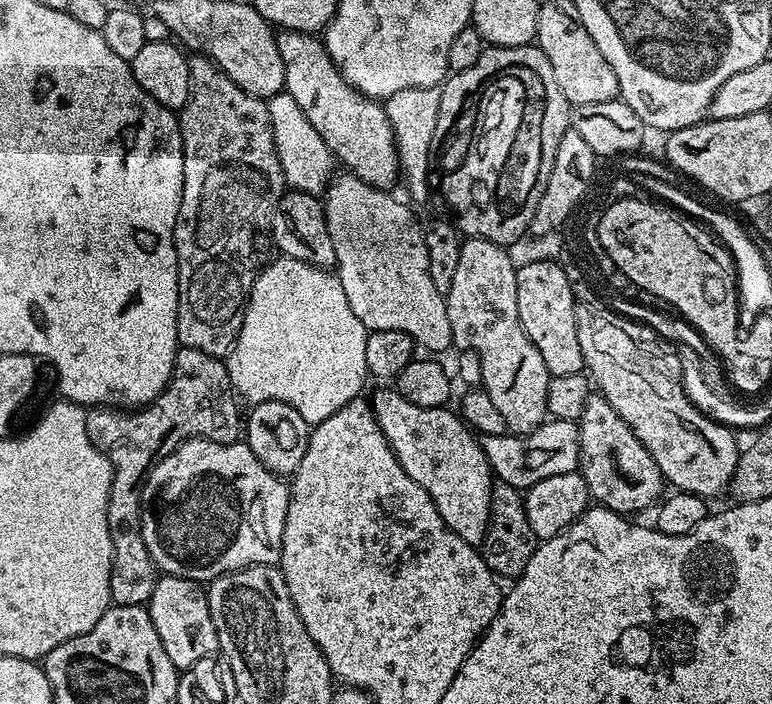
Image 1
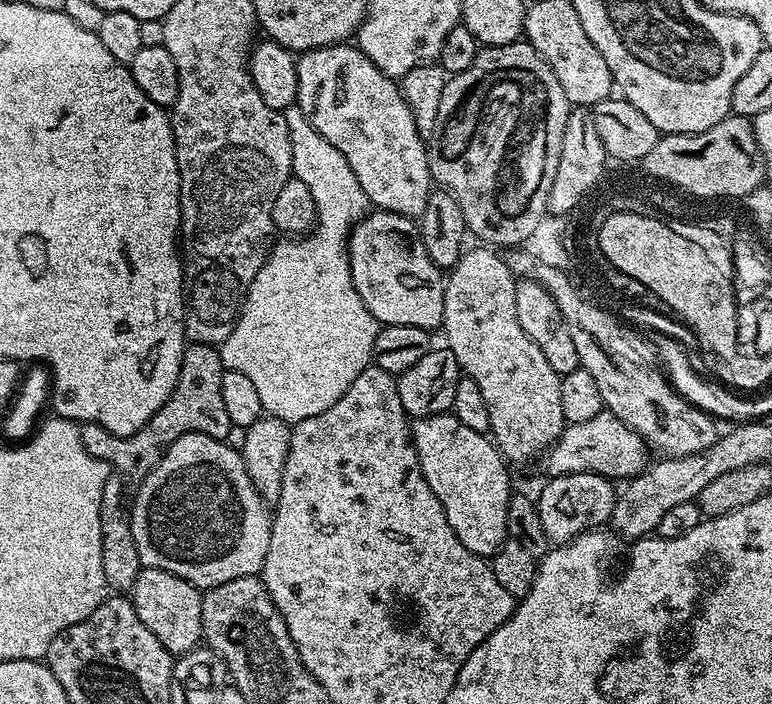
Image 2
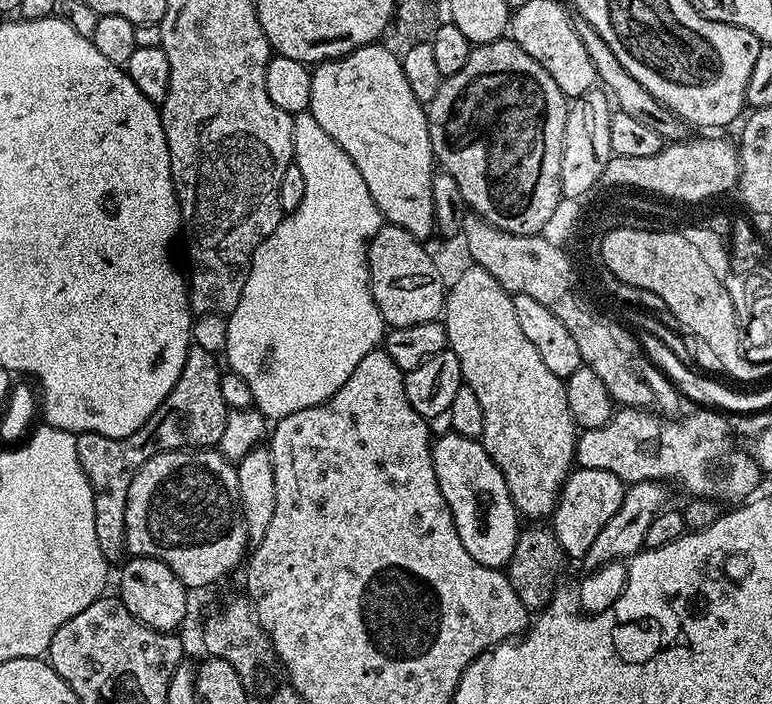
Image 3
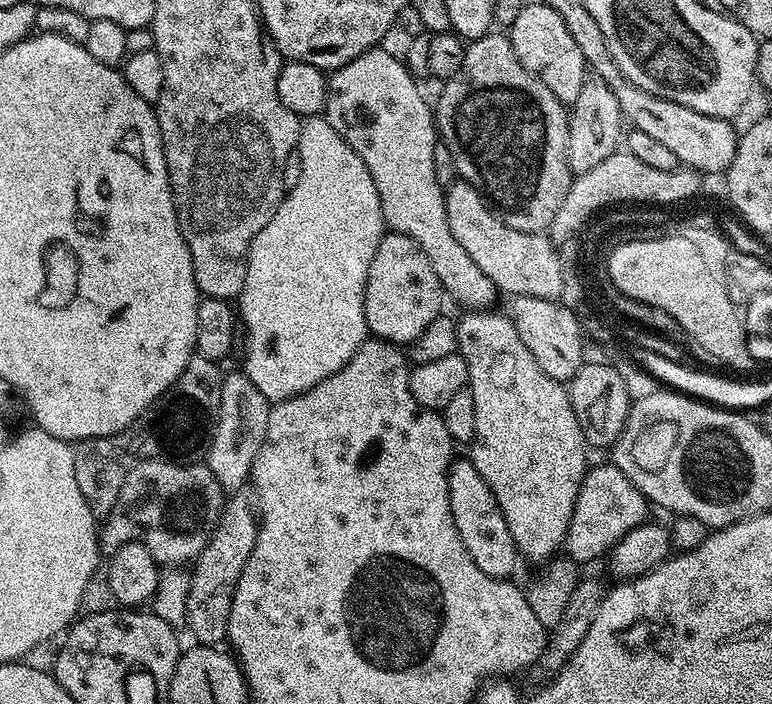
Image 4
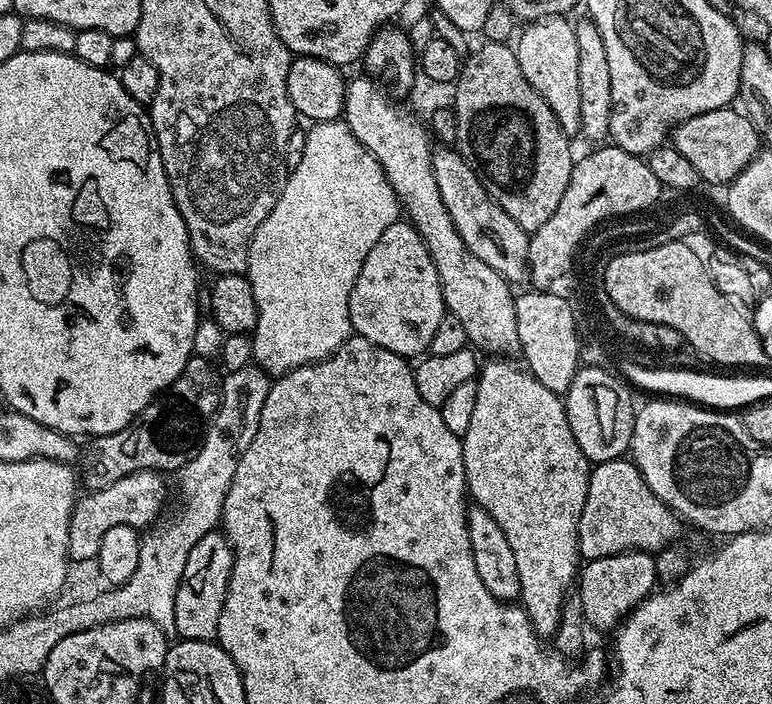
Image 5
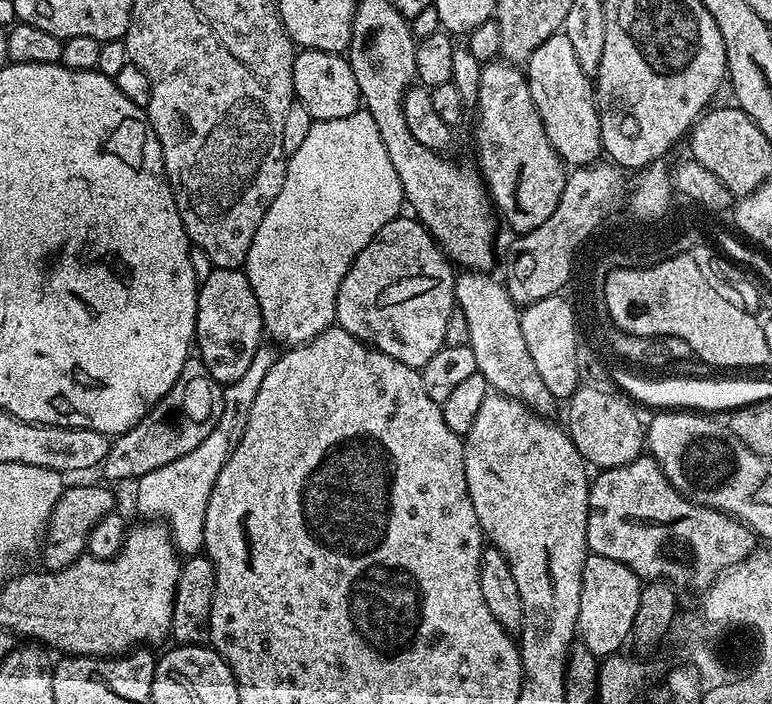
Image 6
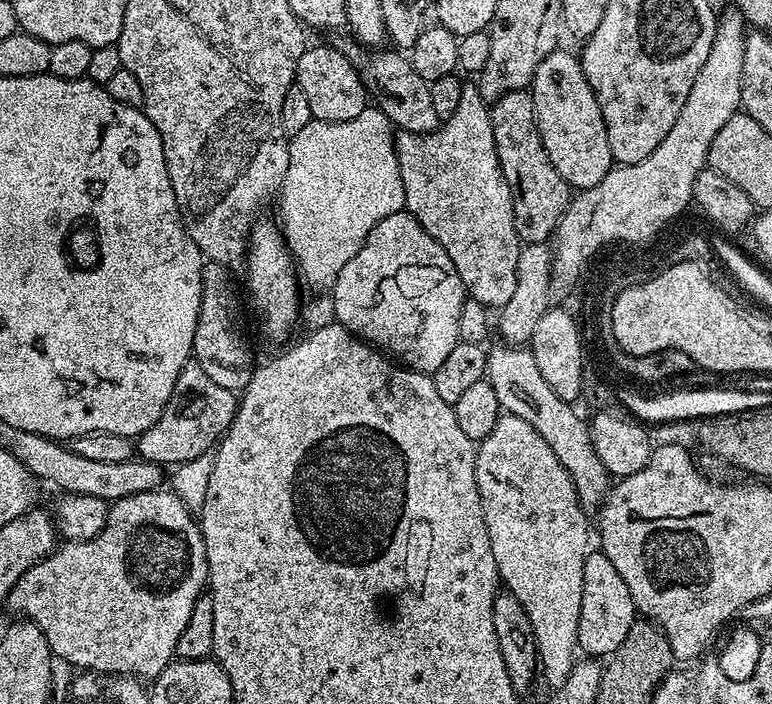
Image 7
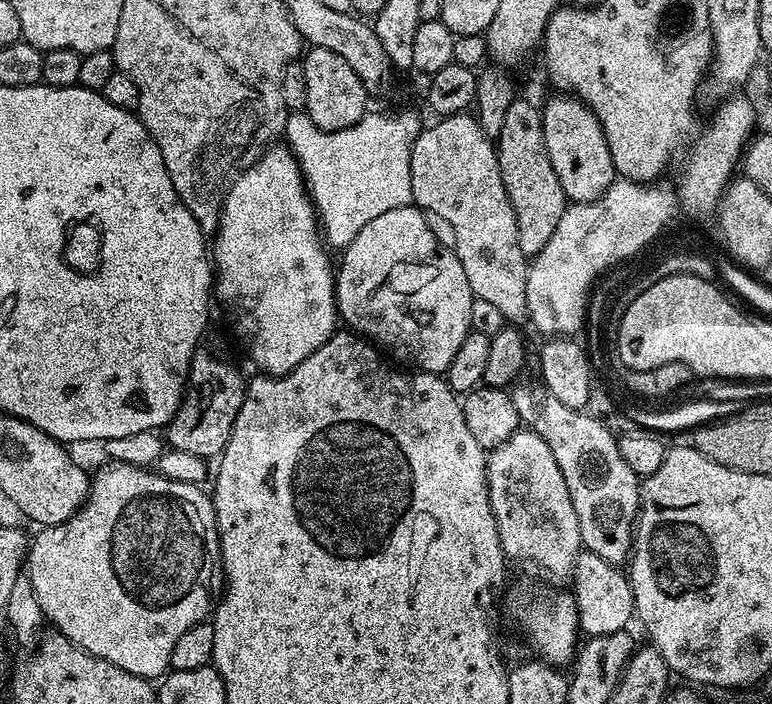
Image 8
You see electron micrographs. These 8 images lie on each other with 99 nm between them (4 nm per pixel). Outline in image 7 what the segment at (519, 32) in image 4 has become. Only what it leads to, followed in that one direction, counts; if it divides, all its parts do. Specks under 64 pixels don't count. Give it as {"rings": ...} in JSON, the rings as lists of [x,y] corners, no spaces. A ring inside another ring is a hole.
{"rings":[[[563,50],[552,52],[534,71],[530,85],[534,114],[542,146],[554,162],[554,170],[562,174],[569,189],[583,190],[598,186],[614,166],[606,122],[598,106],[598,98],[582,70],[579,59]]]}

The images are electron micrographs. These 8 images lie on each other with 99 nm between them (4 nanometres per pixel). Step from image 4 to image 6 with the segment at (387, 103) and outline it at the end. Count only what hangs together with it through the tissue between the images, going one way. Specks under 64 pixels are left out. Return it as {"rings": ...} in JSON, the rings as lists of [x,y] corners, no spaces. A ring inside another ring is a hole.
{"rings":[[[475,270],[461,271],[456,277],[456,302],[469,326],[468,345],[474,350],[476,370],[486,378],[493,393],[522,402],[533,412],[552,414],[548,412],[558,408],[558,401],[546,390],[530,359],[530,349],[522,339],[521,309],[510,298],[507,287],[494,277]]]}

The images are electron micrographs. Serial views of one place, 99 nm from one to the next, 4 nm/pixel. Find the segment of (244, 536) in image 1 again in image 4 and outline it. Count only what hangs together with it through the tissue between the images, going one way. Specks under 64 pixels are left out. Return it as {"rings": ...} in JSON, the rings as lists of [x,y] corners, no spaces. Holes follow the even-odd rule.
{"rings":[[[139,460],[130,470],[130,474],[126,474],[126,482],[122,486],[122,490],[118,494],[116,504],[112,508],[110,515],[103,521],[102,527],[98,532],[98,543],[101,553],[111,554],[119,550],[123,544],[129,544],[131,540],[138,542],[142,546],[146,546],[146,550],[150,550],[150,554],[160,566],[184,566],[189,562],[195,561],[200,551],[208,545],[208,539],[212,537],[212,532],[216,529],[216,524],[220,521],[220,514],[224,511],[226,503],[226,493],[224,487],[218,482],[218,478],[214,478],[214,474],[209,470],[207,463],[204,462],[177,462],[174,460]]]}

